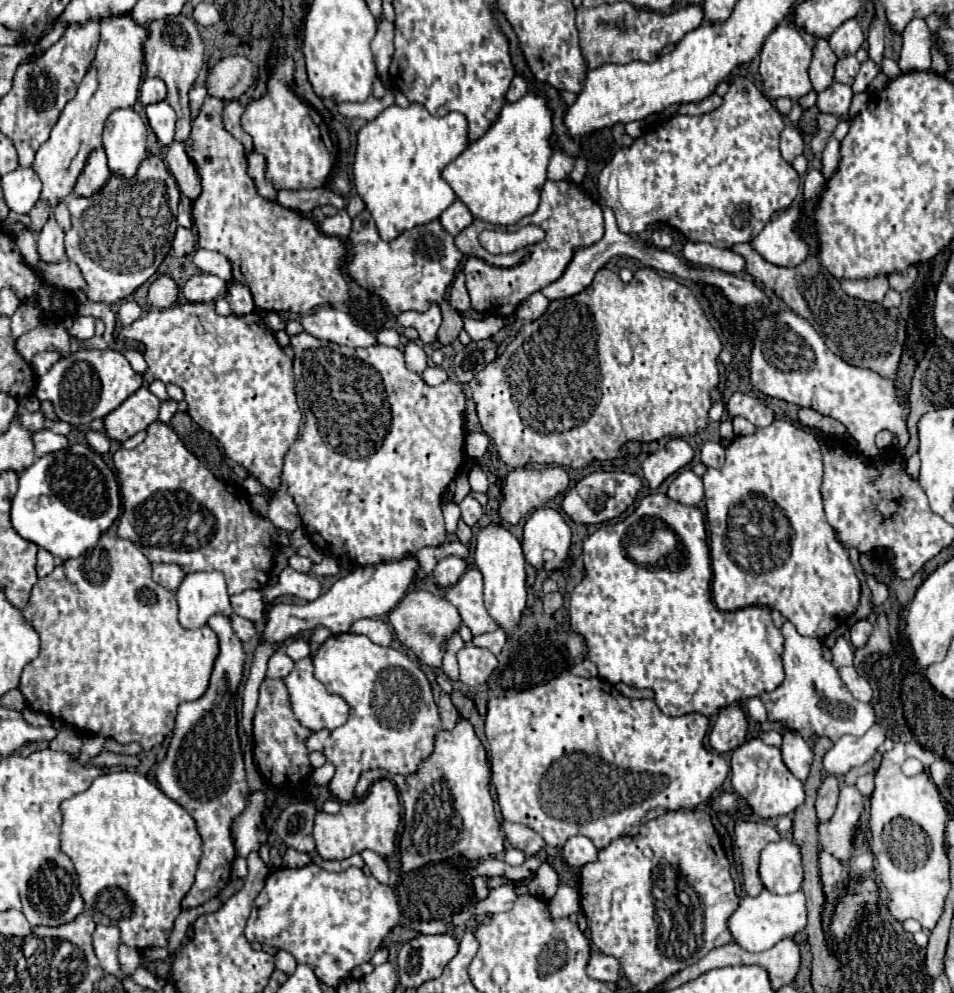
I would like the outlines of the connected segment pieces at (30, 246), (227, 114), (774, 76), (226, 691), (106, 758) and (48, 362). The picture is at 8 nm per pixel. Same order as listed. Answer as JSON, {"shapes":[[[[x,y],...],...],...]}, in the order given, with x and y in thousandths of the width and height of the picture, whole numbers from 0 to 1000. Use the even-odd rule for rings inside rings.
{"shapes":[[[[21,236],[21,238],[17,240],[17,246],[19,246],[19,250],[21,250],[23,258],[27,260],[27,264],[29,264],[34,270],[38,270],[38,268],[40,268],[40,264],[42,264],[42,260],[40,260],[38,244],[36,244],[34,236]]],[[[241,101],[241,103],[237,105],[237,109],[235,109],[233,121],[235,121],[237,131],[239,131],[247,141],[252,141],[258,151],[264,151],[262,135],[258,135],[258,133],[254,131],[254,125],[252,125],[252,121],[254,121],[254,111],[256,111],[256,105],[252,105],[249,101]]],[[[830,24],[813,26],[805,34],[805,38],[803,38],[801,46],[799,46],[799,52],[797,52],[797,77],[799,77],[801,95],[807,101],[824,97],[824,99],[828,99],[832,103],[839,97],[845,97],[851,91],[851,85],[847,81],[849,58],[851,58],[851,48],[845,46],[845,42],[836,34],[834,26],[830,26]]],[[[224,618],[218,630],[231,642],[231,659],[224,667],[218,697],[203,707],[195,707],[187,713],[184,731],[180,737],[180,747],[174,763],[166,769],[164,785],[168,796],[187,808],[205,828],[208,840],[212,842],[212,864],[205,878],[205,888],[195,900],[191,912],[201,914],[224,902],[239,890],[241,874],[245,866],[245,850],[241,842],[241,832],[245,824],[258,812],[258,779],[256,765],[249,745],[249,725],[245,701],[256,675],[256,655],[252,642],[243,634],[243,622],[235,618]]],[[[107,757],[103,761],[96,763],[99,771],[112,771],[117,772],[122,770],[132,770],[143,772],[147,769],[143,760],[127,760],[117,757]]],[[[48,352],[48,354],[42,354],[42,356],[36,359],[36,363],[34,363],[34,371],[38,373],[38,377],[48,377],[48,375],[52,373],[52,369],[55,369],[57,365],[61,365],[61,363],[63,363],[61,354],[52,354],[52,352]]]]}

